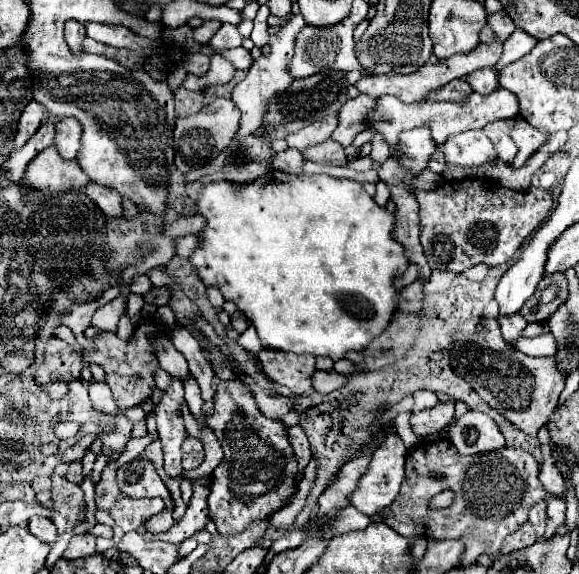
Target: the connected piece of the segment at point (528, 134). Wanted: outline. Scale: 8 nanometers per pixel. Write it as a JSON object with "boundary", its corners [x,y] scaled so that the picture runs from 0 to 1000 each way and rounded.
{"boundary":[[[902,206],[891,209],[891,216],[881,226],[881,237],[891,247],[891,254],[898,258],[895,272],[881,286],[884,293],[898,293],[929,261],[929,254],[946,244],[946,233],[929,230],[926,223],[915,223],[915,216],[908,216],[908,209],[902,209]]]}

